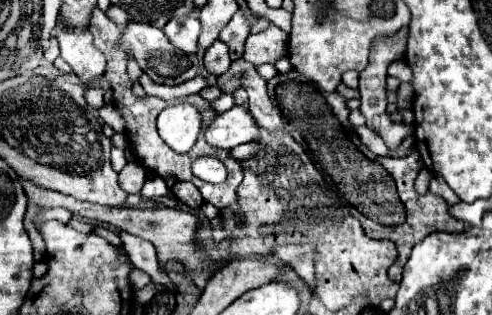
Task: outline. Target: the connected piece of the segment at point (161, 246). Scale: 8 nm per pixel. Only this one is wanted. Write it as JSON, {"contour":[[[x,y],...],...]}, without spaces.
{"contour":[[[22,181],[22,187],[26,191],[26,197],[28,197],[28,211],[26,211],[26,219],[24,219],[24,227],[26,227],[26,233],[32,242],[32,246],[45,246],[41,235],[34,235],[40,233],[32,233],[32,225],[34,225],[34,219],[38,215],[38,211],[42,209],[48,209],[48,207],[68,207],[68,211],[72,211],[74,217],[84,217],[84,219],[96,219],[96,221],[102,221],[102,223],[110,223],[118,229],[124,229],[128,233],[136,233],[138,237],[146,239],[146,241],[152,241],[156,251],[158,251],[158,259],[160,263],[166,263],[168,259],[176,259],[184,265],[184,271],[188,273],[188,277],[192,279],[192,283],[198,287],[198,289],[204,289],[204,285],[208,283],[208,279],[218,273],[218,263],[208,255],[208,251],[204,247],[200,247],[196,243],[196,235],[198,235],[198,217],[192,215],[192,213],[186,213],[186,211],[174,211],[174,209],[168,209],[168,207],[162,207],[162,209],[136,209],[136,207],[130,207],[130,209],[120,209],[120,207],[104,207],[104,205],[98,205],[98,203],[88,203],[88,201],[78,201],[74,197],[68,197],[64,193],[58,193],[58,191],[48,191],[44,187],[36,187],[34,183],[30,181]]]}

